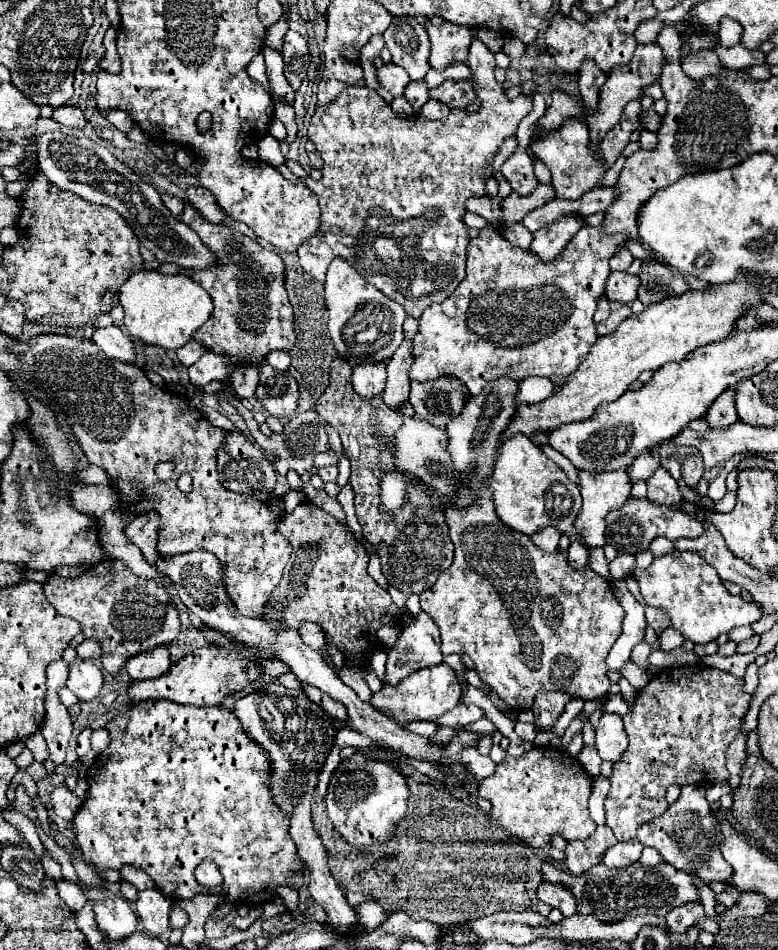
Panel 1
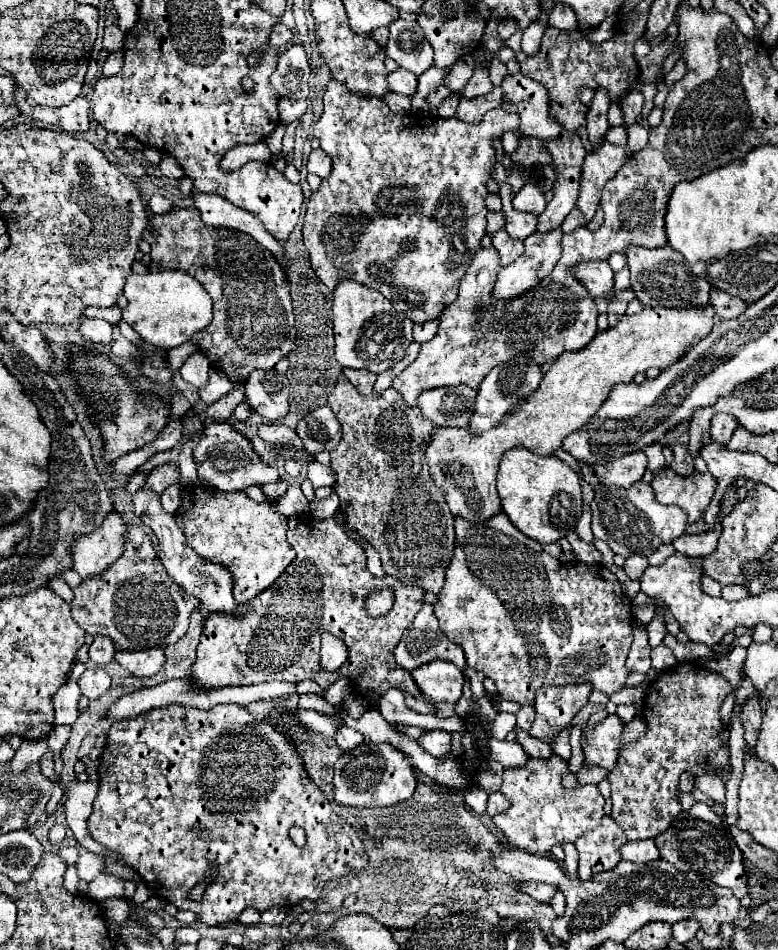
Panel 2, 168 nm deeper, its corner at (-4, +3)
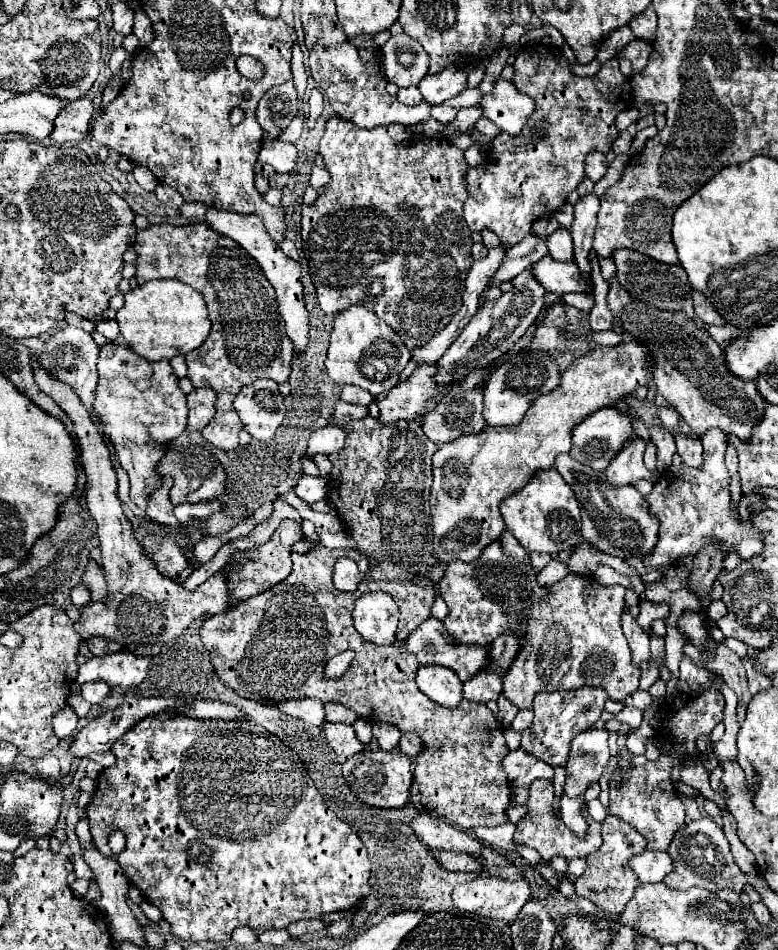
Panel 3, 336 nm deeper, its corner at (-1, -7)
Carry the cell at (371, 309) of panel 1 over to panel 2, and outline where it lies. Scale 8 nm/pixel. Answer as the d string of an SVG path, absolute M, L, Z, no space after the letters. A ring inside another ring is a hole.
M341 281L337 289L333 291L333 333L335 333L335 359L343 367L351 369L367 369L371 373L383 373L395 363L399 363L407 351L407 347L413 341L411 333L413 323L395 307L387 297L383 297L379 291L373 291L365 285L357 285L355 281Z

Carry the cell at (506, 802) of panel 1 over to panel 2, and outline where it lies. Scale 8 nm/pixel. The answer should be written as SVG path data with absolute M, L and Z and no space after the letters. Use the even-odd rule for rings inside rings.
M553 755L549 759L529 759L525 767L507 769L503 773L501 793L511 801L511 809L493 817L507 841L529 853L549 853L553 845L575 843L583 833L595 829L603 819L603 795L597 785L579 785L575 791L561 787L561 775L567 763Z

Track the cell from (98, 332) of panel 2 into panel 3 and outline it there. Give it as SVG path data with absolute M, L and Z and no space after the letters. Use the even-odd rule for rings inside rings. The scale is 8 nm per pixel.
M66 327L50 337L50 341L46 343L46 349L40 353L38 361L56 379L72 385L76 395L80 395L84 405L90 409L90 403L94 403L94 389L98 385L98 369L96 369L98 355L100 355L100 347L96 345L96 341L92 339L90 333L86 333L82 327Z

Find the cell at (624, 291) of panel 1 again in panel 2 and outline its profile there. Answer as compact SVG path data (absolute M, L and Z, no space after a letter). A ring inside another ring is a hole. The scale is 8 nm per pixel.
M585 261L573 267L573 275L593 297L605 297L613 289L613 271L607 261Z

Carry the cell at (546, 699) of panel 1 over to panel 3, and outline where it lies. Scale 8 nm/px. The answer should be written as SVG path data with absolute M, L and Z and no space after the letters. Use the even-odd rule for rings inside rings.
M582 687L576 691L554 691L554 693L538 693L534 697L534 721L528 731L522 733L522 749L536 759L556 767L564 767L570 751L570 741L590 729L594 721L600 719L604 711L604 701L608 699L602 687Z

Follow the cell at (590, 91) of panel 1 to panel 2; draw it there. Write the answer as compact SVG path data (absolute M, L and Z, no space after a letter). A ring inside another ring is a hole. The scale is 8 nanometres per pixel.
M597 89L593 103L589 107L589 113L587 113L587 133L589 133L589 141L591 141L593 149L601 147L605 133L609 129L607 111L609 111L609 97L605 95L603 89Z

